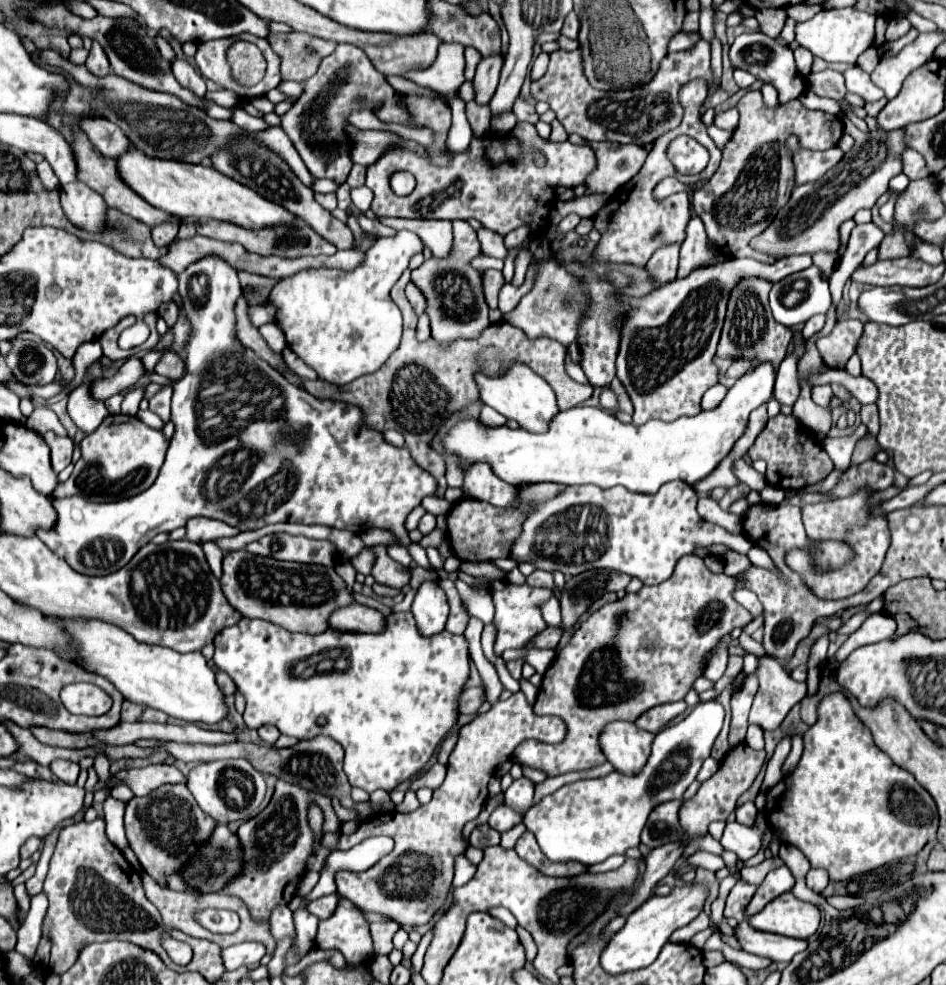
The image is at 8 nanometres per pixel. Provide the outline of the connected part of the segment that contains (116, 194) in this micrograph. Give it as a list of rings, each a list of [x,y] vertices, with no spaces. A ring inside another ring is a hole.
[[[75,131],[73,149],[75,149],[75,157],[77,157],[77,167],[79,167],[79,173],[81,173],[81,181],[87,183],[93,191],[97,191],[97,193],[105,199],[105,203],[107,203],[109,207],[113,207],[113,209],[117,209],[117,211],[121,211],[121,213],[125,213],[125,215],[129,215],[129,217],[133,217],[133,219],[139,219],[139,221],[143,221],[143,223],[149,225],[149,227],[157,227],[157,225],[161,225],[161,223],[175,221],[173,215],[169,215],[169,213],[165,213],[165,211],[161,211],[161,209],[149,205],[147,201],[143,201],[143,197],[139,197],[137,193],[133,193],[133,189],[131,189],[131,187],[121,179],[121,175],[117,173],[117,163],[115,163],[113,159],[109,159],[109,157],[103,157],[103,155],[91,145],[91,141],[87,139],[87,135],[85,135],[83,131]]]

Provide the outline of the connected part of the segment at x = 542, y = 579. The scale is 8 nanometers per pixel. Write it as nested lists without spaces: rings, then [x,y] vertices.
[[[541,569],[533,571],[533,573],[527,577],[527,583],[533,585],[533,587],[547,587],[547,589],[553,589],[553,591],[555,591],[555,581],[553,581],[553,577],[551,577],[549,573],[541,571]]]

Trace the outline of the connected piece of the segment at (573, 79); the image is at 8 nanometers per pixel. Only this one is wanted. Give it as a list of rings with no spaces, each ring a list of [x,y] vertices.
[[[699,41],[697,45],[693,45],[687,51],[679,51],[679,53],[669,53],[663,61],[661,61],[661,69],[657,71],[657,75],[653,77],[651,83],[637,87],[637,89],[629,89],[629,91],[617,91],[617,93],[603,93],[597,91],[589,85],[589,81],[583,75],[581,69],[581,51],[563,51],[557,49],[555,53],[549,55],[549,67],[547,73],[537,79],[531,81],[531,95],[535,101],[547,101],[549,107],[557,113],[557,119],[561,121],[561,125],[565,127],[567,133],[577,133],[581,137],[585,137],[587,141],[617,141],[617,143],[639,143],[639,145],[647,145],[651,143],[655,137],[659,137],[661,133],[675,129],[681,123],[681,105],[677,101],[677,89],[685,83],[691,81],[693,77],[701,77],[707,79],[707,83],[713,81],[711,75],[711,51],[709,51],[709,43],[707,41]]]

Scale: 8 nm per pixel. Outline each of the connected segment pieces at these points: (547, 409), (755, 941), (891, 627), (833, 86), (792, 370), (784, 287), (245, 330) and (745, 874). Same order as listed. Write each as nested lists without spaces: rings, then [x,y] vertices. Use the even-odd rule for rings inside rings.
[[[513,365],[501,377],[485,377],[485,375],[477,373],[477,385],[481,389],[481,401],[485,405],[493,407],[495,411],[505,415],[507,419],[515,419],[527,431],[545,433],[549,429],[551,419],[559,413],[557,395],[549,387],[549,383],[525,365]]]
[[[747,921],[737,925],[735,935],[741,941],[743,951],[755,953],[759,957],[767,957],[773,963],[779,963],[779,961],[789,963],[797,953],[805,951],[809,945],[807,939],[795,939],[795,937],[785,937],[785,935],[775,935],[775,933],[761,933],[749,927]]]
[[[875,613],[871,615],[853,635],[849,635],[849,639],[841,645],[841,647],[861,647],[867,643],[875,643],[881,639],[889,639],[893,635],[893,631],[897,631],[897,621],[887,615]]]
[[[825,69],[821,73],[807,75],[809,91],[813,91],[819,97],[829,97],[835,101],[845,101],[845,79],[843,73]]]
[[[797,351],[789,353],[789,357],[785,357],[785,361],[781,363],[779,371],[777,371],[777,379],[775,379],[775,399],[781,405],[789,405],[793,407],[797,397],[799,397],[799,375],[797,375]]]
[[[809,267],[805,271],[797,271],[781,281],[777,281],[769,295],[769,305],[773,311],[773,317],[777,323],[785,327],[793,327],[799,323],[805,323],[809,317],[817,313],[825,313],[831,307],[831,293],[829,293],[829,281],[821,275],[817,267]]]
[[[241,297],[241,301],[237,301],[237,339],[239,339],[245,347],[253,349],[259,357],[263,357],[265,361],[273,363],[275,367],[277,367],[277,365],[285,365],[283,359],[281,359],[279,355],[275,355],[275,353],[267,347],[267,343],[263,341],[263,337],[259,335],[259,331],[253,327],[253,323],[251,323],[251,319],[249,319],[249,307],[247,307],[247,301],[245,301],[243,297]]]
[[[765,859],[763,863],[759,863],[759,865],[755,865],[755,867],[743,867],[743,869],[741,869],[741,879],[743,879],[745,883],[759,885],[759,883],[765,879],[765,875],[767,875],[771,869],[779,867],[779,865],[783,865],[781,859]]]

